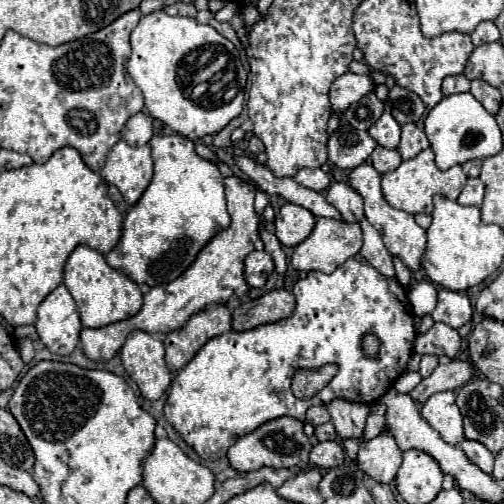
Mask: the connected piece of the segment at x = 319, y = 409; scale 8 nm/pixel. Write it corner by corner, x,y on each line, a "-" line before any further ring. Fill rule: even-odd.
317,405
317,407
309,407
307,409
305,421
311,423
313,427
317,427
317,425
323,425
323,423
331,421
331,417
329,417
329,411
325,409
325,405

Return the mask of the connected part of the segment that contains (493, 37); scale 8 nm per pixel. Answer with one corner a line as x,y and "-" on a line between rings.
483,21
475,27
475,31
471,33
471,39
473,39
475,47
491,43
491,41
499,41
499,29
495,27
493,21

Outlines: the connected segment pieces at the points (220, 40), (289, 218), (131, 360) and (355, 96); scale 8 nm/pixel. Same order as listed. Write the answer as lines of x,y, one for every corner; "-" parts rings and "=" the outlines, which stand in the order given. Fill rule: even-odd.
153,11
141,17
139,25
131,33
133,53
127,61
127,71
133,77
135,85
141,89
147,111
153,119
163,121
173,131
189,137
191,141
201,139
205,135
219,133
231,119
235,119
243,111
245,87
233,89
233,99
215,99
215,97
199,97
191,99
193,75
203,71
213,59
219,55
237,57
237,49
231,41
219,35
211,25
197,23
191,17
171,17
165,11
-
205,99
205,101
203,101
=
285,203
277,217
275,217
275,235
285,247
295,247
303,239
309,237
309,233
315,227
315,215
295,203
=
133,331
121,349
121,361
129,377
137,383
141,395
157,401
171,383
171,371
165,365
163,341
145,331
=
345,73
331,85
331,91
329,91
331,107
333,107
333,111
341,113
351,103
357,103
361,97
365,97
373,91
375,91
375,83
371,81
369,75

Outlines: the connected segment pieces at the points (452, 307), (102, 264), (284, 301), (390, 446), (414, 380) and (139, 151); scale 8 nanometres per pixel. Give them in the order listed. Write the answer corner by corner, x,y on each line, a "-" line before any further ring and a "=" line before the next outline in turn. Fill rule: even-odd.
439,289
437,307
431,313
431,317
435,321
441,321
441,323
453,327
453,329
459,329
471,319
471,313
473,313
473,309
471,309
469,297
465,293
=
79,245
69,255
69,259
65,263
63,283
69,289
69,293
73,295
75,303
79,307
79,313
81,313
81,323
85,327
95,329
95,327
111,325
115,321
129,319
143,305
143,295
141,295
137,283
133,279
129,279
125,273
109,267
105,257
87,245
=
273,289
257,299
245,299
233,311
233,329
249,331
265,323
287,319
295,309
295,297
289,289
=
381,433
359,447
357,467
379,483
391,483
401,465
401,455
395,439
389,433
=
406,372
402,374
395,383
393,387
399,393
409,393
411,392
422,380
421,375
419,372
=
121,139
109,151
101,177
121,191
127,205
135,205
153,177
151,147
131,147

